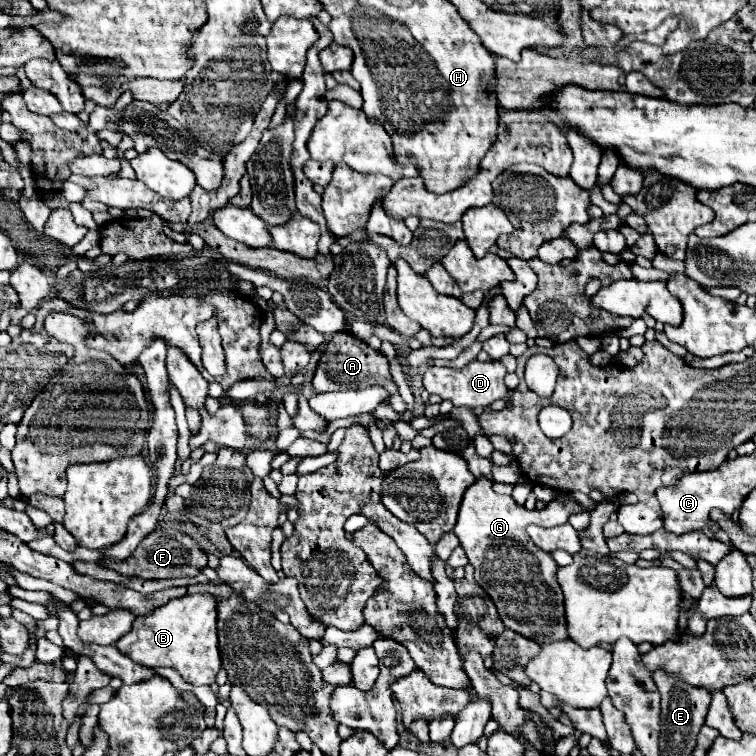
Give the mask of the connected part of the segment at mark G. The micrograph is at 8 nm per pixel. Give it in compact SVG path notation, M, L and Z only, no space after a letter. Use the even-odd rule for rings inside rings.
M478 478L472 488L464 494L460 504L458 522L454 534L460 540L470 564L474 566L476 582L490 594L498 614L508 630L520 632L538 644L548 644L550 640L568 640L566 616L564 616L564 596L556 580L558 564L554 558L540 550L526 534L528 524L536 526L556 526L566 524L572 514L590 512L592 508L580 506L574 498L550 502L544 510L526 510L516 504L512 496L500 496L492 490L492 482Z

